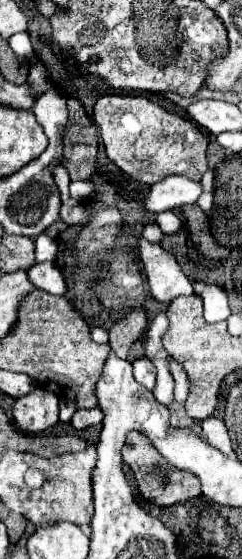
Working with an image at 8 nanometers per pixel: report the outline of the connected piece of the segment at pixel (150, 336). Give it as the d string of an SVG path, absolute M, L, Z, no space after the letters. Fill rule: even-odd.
M159 314L159 316L149 324L149 328L147 328L147 332L145 332L145 338L143 338L145 354L147 354L147 356L153 356L157 350L163 348L161 336L163 336L163 332L167 330L167 326L169 326L169 320L167 320L165 314Z

